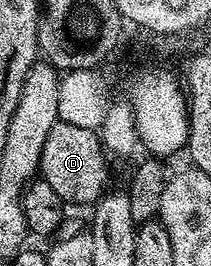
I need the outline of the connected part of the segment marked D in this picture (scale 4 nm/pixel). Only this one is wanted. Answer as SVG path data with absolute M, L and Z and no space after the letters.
M59 119L53 130L49 130L49 136L45 138L38 175L45 182L49 182L49 186L53 186L53 190L57 190L59 197L68 205L91 206L108 191L107 160L109 161L108 153L99 141L96 129L73 126Z

